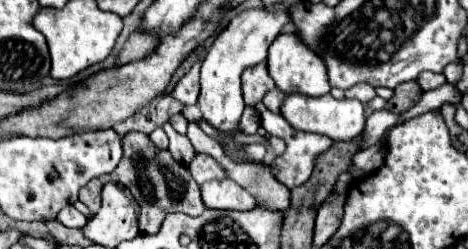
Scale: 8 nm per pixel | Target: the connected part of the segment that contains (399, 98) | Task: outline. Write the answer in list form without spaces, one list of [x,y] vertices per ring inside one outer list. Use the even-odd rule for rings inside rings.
[[[410,80],[406,84],[400,84],[396,90],[396,94],[390,98],[390,106],[396,110],[396,112],[406,112],[410,110],[424,94],[424,90],[420,88],[420,84],[416,80]]]

